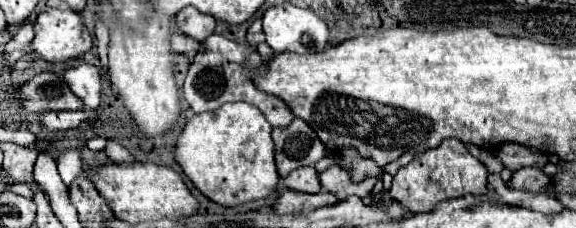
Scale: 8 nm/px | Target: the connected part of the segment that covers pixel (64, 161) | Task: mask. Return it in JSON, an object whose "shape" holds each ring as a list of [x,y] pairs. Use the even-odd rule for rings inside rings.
{"shape":[[[66,150],[58,158],[58,172],[64,180],[64,184],[70,188],[74,178],[82,174],[82,162],[80,162],[80,150]]]}

